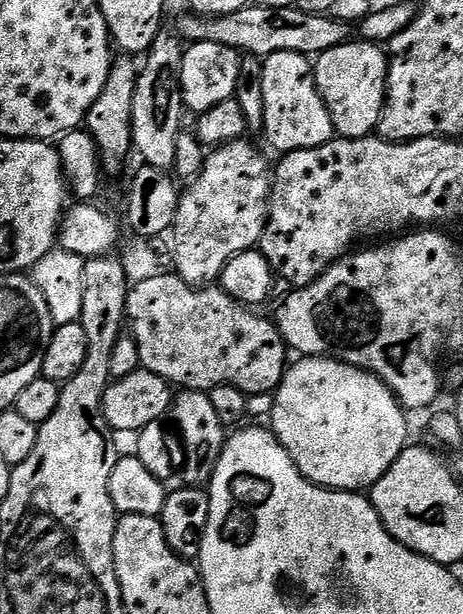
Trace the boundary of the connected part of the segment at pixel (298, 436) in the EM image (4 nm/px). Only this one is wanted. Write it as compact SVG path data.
M301 357L298 363L286 370L277 386L273 399L273 423L271 430L287 449L291 461L304 479L310 479L318 487L334 491L364 492L371 489L391 469L399 453L407 446L405 438L409 427L405 424L406 408L397 402L393 391L379 377L359 369L342 359L332 357Z

